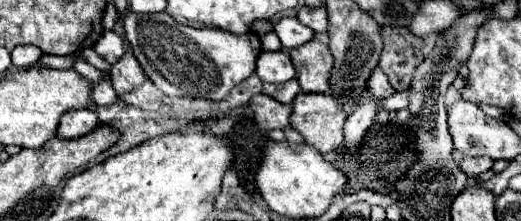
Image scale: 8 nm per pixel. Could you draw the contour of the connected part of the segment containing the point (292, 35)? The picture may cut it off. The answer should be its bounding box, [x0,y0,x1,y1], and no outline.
[275,17,315,51]

